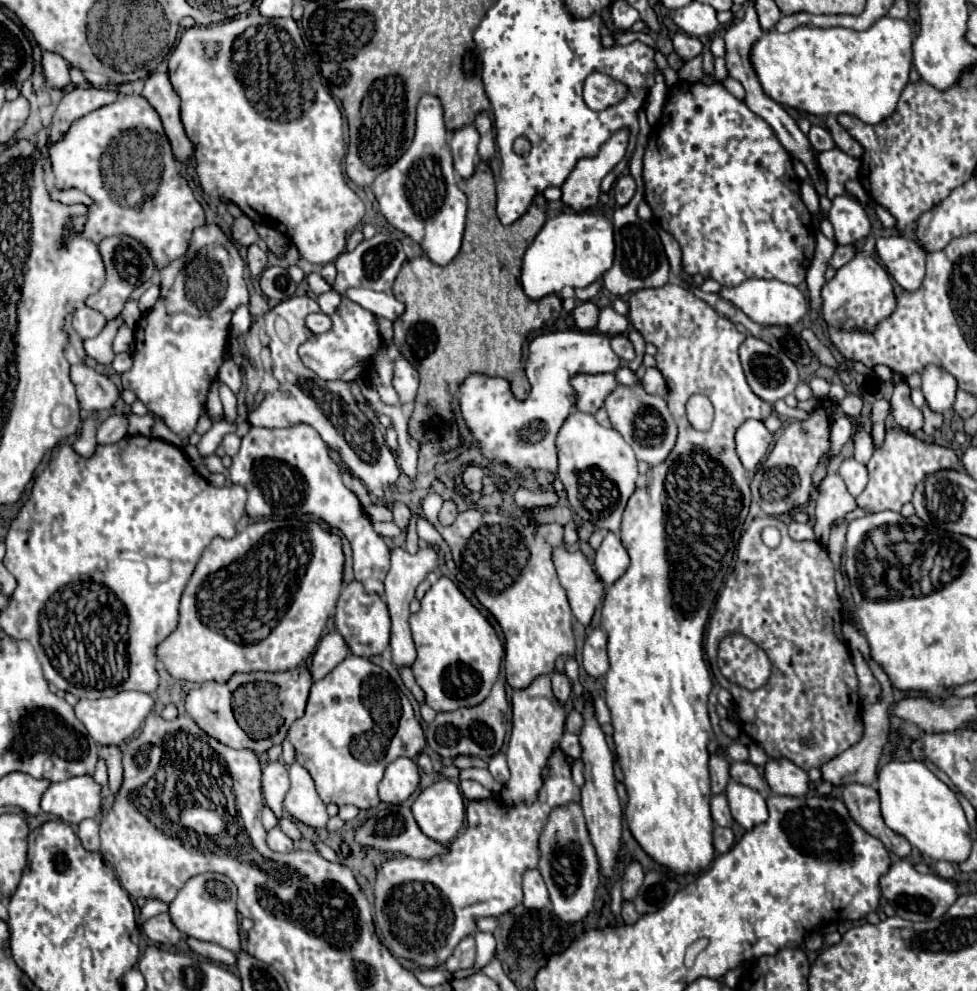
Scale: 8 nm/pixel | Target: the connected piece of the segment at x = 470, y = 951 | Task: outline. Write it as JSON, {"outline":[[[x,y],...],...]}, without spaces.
{"outline":[[[464,937],[454,953],[448,957],[446,961],[446,969],[450,973],[454,973],[456,969],[466,969],[466,967],[472,967],[476,961],[476,945],[474,945],[474,937]]]}

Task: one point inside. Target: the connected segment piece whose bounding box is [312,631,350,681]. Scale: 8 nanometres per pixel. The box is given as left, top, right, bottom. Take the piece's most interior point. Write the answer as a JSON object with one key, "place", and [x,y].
{"place":[333,650]}

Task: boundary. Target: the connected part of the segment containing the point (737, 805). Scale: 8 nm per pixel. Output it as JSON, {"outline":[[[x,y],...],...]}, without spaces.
{"outline":[[[730,781],[726,787],[726,797],[734,821],[744,829],[752,829],[768,819],[766,797],[756,789]]]}

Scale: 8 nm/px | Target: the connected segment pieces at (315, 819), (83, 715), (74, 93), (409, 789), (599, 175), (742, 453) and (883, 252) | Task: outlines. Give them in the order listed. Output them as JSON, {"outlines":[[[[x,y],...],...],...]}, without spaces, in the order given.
{"outlines":[[[[292,763],[288,773],[290,773],[290,791],[284,799],[284,809],[304,825],[324,829],[328,823],[326,803],[316,793],[312,777],[298,763]]],[[[122,691],[114,697],[102,697],[102,699],[80,699],[74,707],[76,717],[84,723],[90,737],[98,745],[110,745],[110,743],[124,743],[134,735],[134,731],[144,723],[150,711],[154,711],[154,699],[144,691]]],[[[74,87],[72,91],[66,91],[52,117],[48,143],[56,143],[56,139],[62,139],[62,135],[68,133],[68,127],[72,127],[76,119],[82,119],[90,111],[106,103],[114,103],[116,99],[118,99],[118,93],[106,87],[88,87],[88,89]]],[[[400,757],[386,767],[384,779],[378,785],[380,801],[390,805],[404,803],[418,789],[418,783],[420,783],[418,765],[408,757]]],[[[628,129],[614,133],[594,157],[584,157],[576,163],[572,175],[562,185],[562,201],[576,211],[594,207],[600,195],[604,175],[624,157],[628,145]]],[[[758,419],[744,421],[742,427],[736,431],[736,451],[742,465],[748,471],[756,469],[762,463],[770,445],[772,445],[772,433]]],[[[902,235],[878,237],[878,257],[894,281],[906,289],[916,291],[926,271],[926,251],[916,241]]]]}

